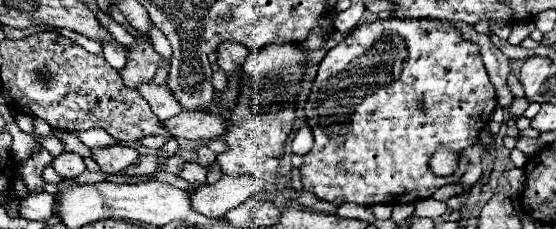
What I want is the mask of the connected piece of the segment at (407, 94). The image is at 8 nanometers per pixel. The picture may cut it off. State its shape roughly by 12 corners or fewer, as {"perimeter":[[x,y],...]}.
{"perimeter":[[363,23],[305,105],[305,191],[427,199],[495,107],[453,23]]}

